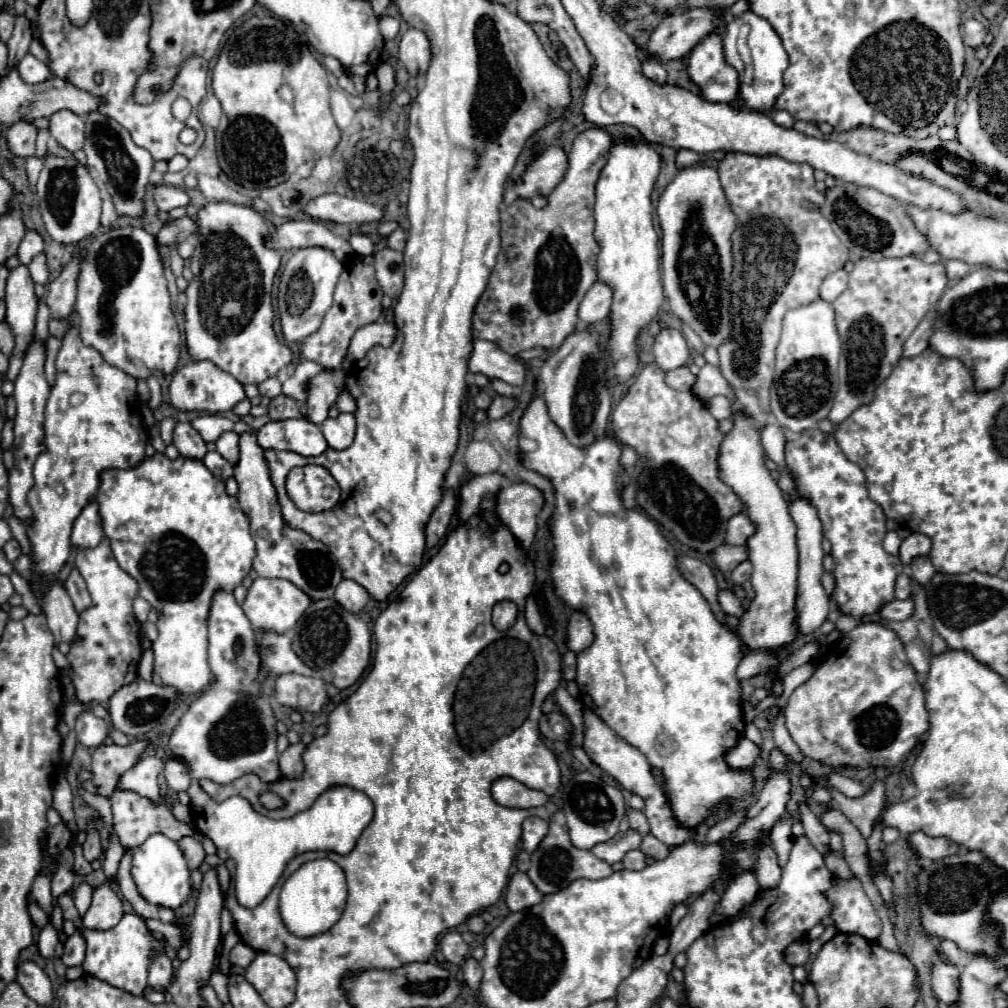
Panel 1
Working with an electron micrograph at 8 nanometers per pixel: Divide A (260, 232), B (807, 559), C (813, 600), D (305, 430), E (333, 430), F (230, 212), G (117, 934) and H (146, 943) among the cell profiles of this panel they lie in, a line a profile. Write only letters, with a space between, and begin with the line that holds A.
A F
B C
D
E
G H

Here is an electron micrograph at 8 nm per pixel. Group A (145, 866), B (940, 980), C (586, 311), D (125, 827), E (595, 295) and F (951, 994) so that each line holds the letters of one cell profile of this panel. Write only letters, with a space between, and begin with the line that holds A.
A
B F
C E
D

